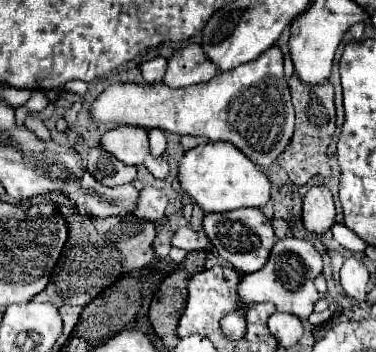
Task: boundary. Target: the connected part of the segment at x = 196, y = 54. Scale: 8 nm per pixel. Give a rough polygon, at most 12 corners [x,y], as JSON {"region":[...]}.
{"region":[[201,45],[177,51],[163,83],[171,89],[203,83],[219,73]]}

